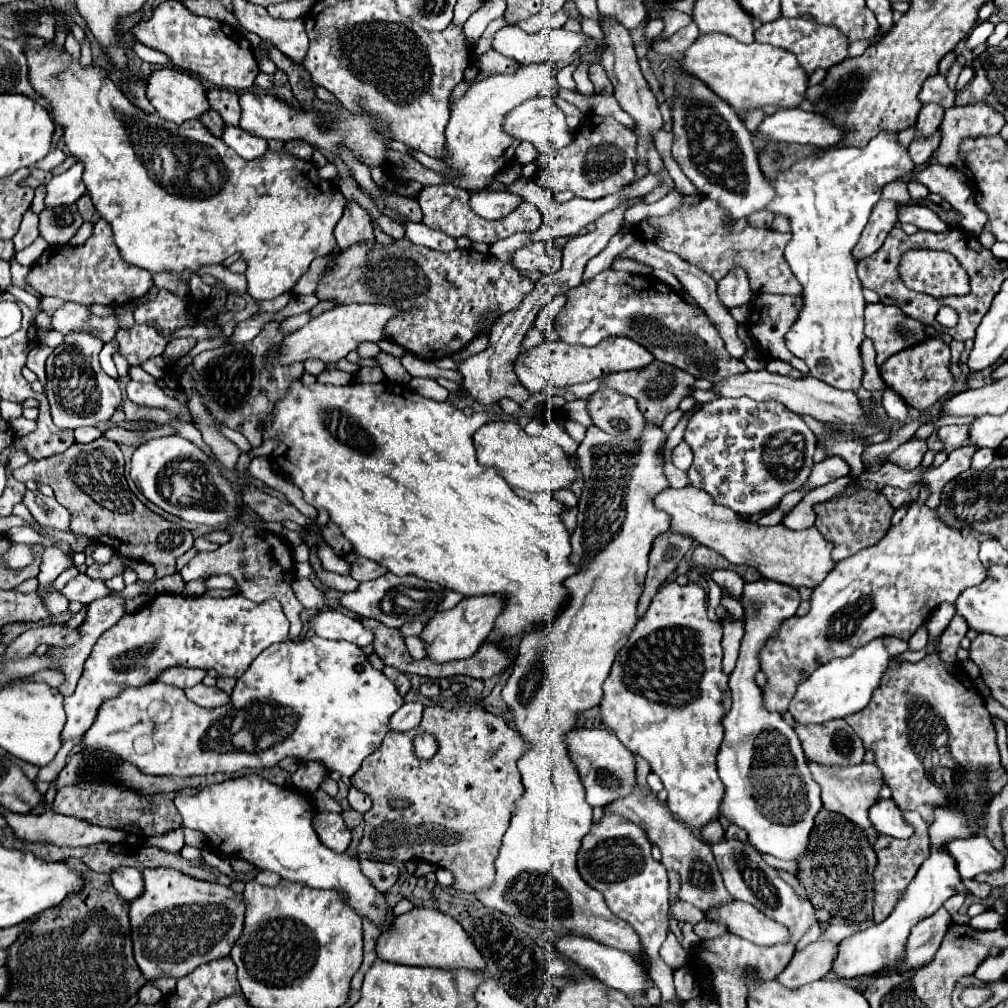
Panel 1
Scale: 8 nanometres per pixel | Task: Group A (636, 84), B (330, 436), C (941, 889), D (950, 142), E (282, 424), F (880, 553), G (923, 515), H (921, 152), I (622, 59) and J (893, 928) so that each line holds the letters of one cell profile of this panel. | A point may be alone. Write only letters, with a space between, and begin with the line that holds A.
A I
B E
C J
D
F G
H

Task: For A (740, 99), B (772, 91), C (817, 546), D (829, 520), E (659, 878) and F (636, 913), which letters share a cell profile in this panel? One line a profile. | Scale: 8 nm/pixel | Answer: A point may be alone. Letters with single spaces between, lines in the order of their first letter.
A B
C
D
E F

